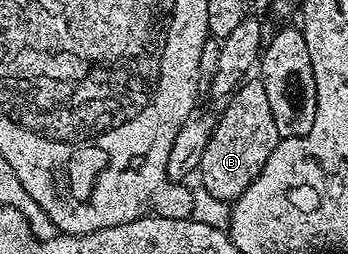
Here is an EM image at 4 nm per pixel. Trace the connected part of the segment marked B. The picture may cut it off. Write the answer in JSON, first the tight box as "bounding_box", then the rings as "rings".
{"bounding_box":[197,78,276,201],"rings":[[[251,78],[240,84],[235,95],[222,105],[219,121],[214,121],[208,146],[197,169],[197,176],[203,179],[201,188],[213,197],[224,201],[237,198],[261,174],[272,144],[263,132],[276,133],[273,126],[273,110],[269,110],[269,97],[265,94],[262,79]]]}

